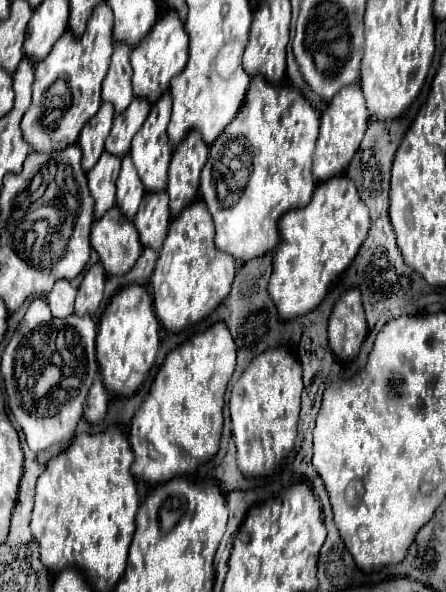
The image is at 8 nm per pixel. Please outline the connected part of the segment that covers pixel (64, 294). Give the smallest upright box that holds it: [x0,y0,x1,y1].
[47,279,75,317]

